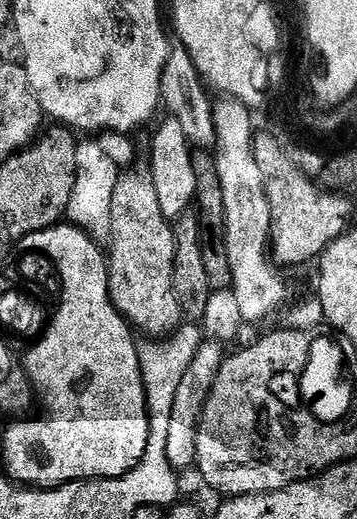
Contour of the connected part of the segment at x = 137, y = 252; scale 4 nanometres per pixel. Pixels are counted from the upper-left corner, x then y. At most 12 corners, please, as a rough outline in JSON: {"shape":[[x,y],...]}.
{"shape":[[148,170],[111,196],[109,296],[145,337],[181,326],[175,233]]}

